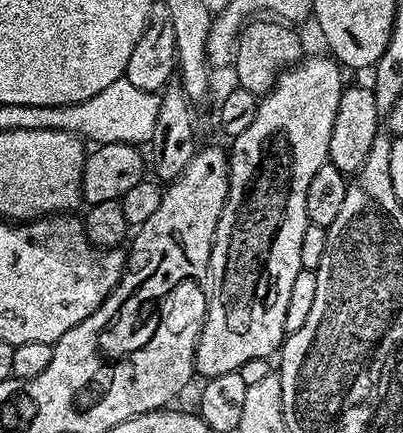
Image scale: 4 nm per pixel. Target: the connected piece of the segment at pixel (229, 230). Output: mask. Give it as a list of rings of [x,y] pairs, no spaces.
[[[307,56],[287,67],[273,89],[259,98],[253,124],[230,143],[229,192],[213,240],[207,315],[199,333],[199,343],[195,345],[195,368],[200,375],[203,373],[204,379],[239,371],[254,358],[270,359],[285,341],[285,308],[289,308],[293,280],[297,280],[297,272],[304,269],[301,240],[305,240],[309,225],[305,196],[317,168],[328,162],[329,140],[345,87],[342,72],[340,63],[330,56]]]

